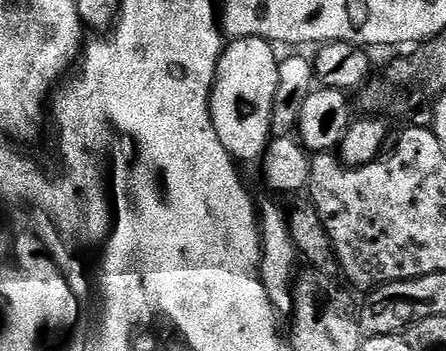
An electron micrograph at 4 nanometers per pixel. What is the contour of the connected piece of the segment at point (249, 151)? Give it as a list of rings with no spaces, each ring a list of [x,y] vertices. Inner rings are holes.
[[[234,39],[220,53],[216,66],[216,81],[212,84],[212,124],[226,149],[233,159],[241,164],[263,160],[271,131],[271,111],[277,106],[276,90],[278,89],[278,73],[280,59],[276,55],[277,48],[266,39]]]

